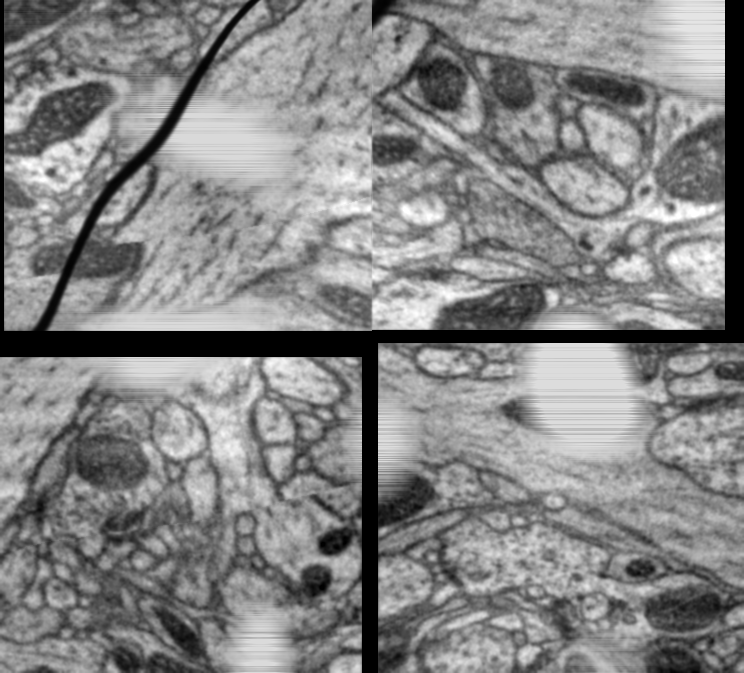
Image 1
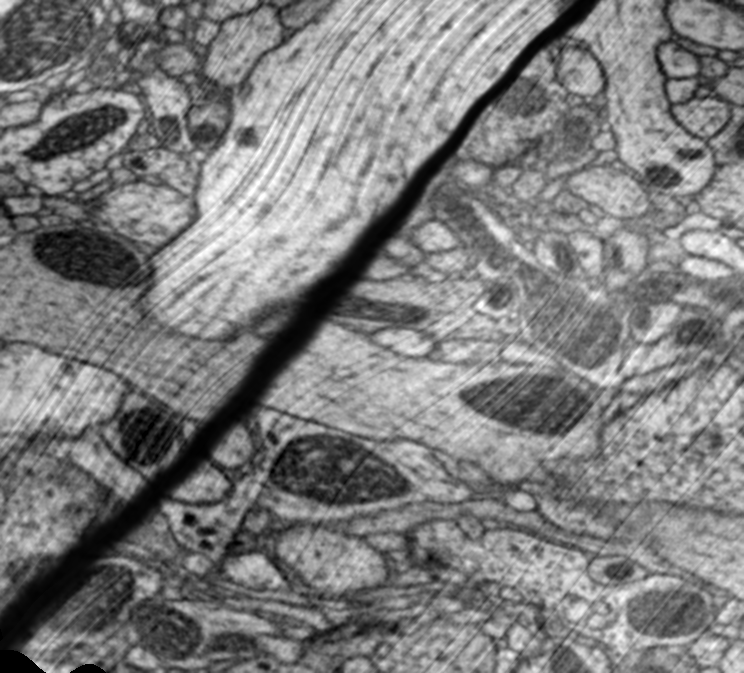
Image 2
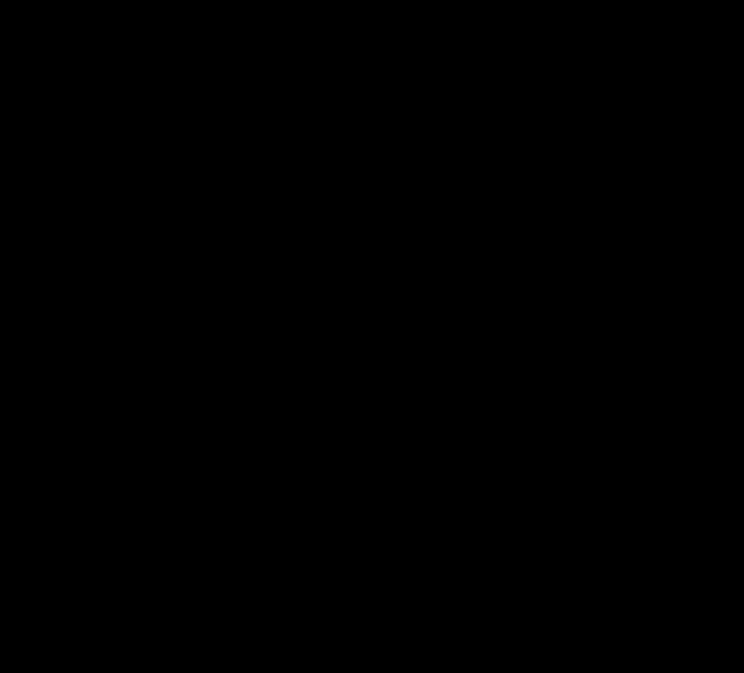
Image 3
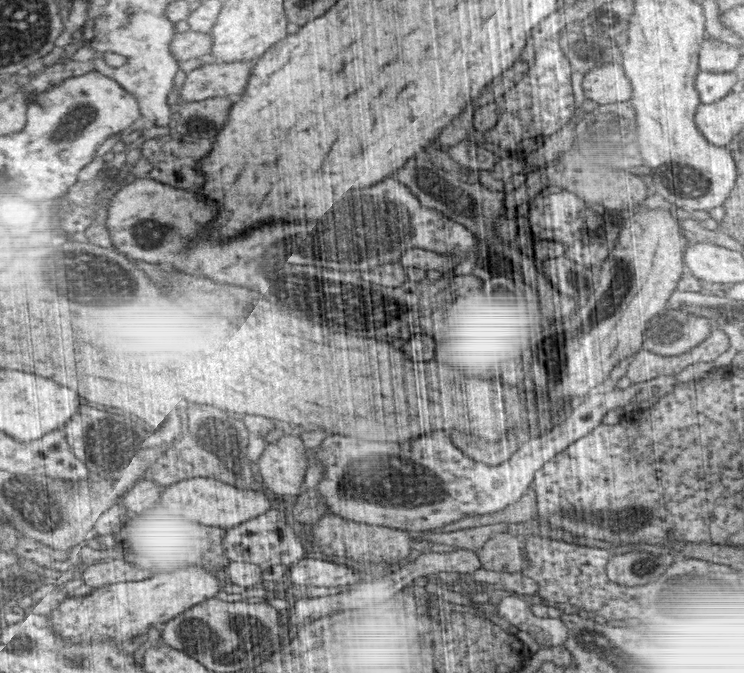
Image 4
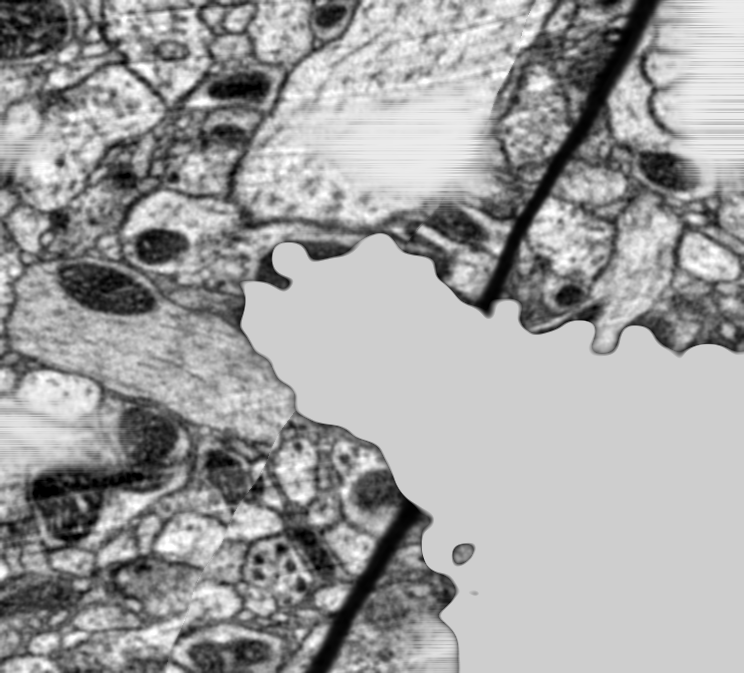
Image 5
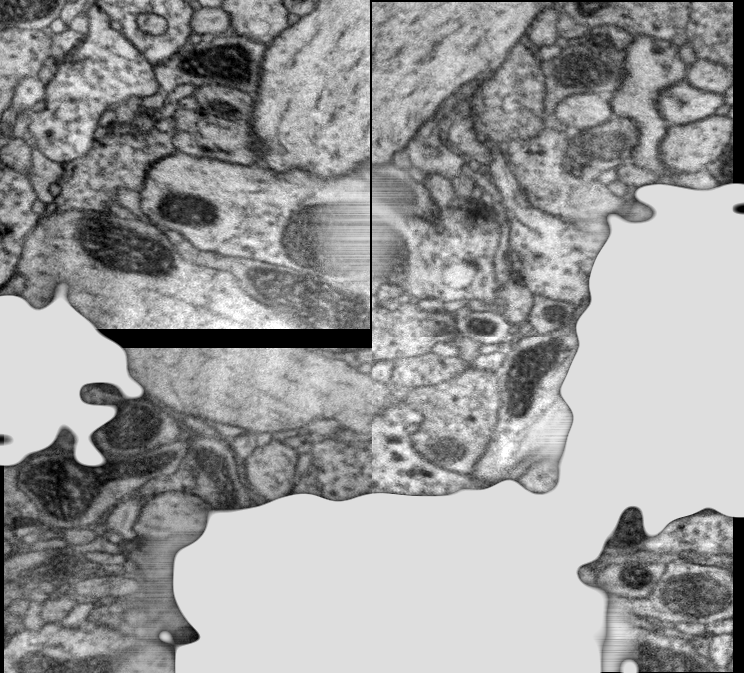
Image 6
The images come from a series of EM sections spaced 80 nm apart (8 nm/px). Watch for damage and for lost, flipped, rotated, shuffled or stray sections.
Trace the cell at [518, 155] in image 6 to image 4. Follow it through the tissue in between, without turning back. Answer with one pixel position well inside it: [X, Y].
[614, 190]

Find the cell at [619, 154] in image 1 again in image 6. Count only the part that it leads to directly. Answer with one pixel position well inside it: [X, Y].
[269, 469]

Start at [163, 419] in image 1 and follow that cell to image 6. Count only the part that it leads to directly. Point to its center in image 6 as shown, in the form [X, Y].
[582, 111]

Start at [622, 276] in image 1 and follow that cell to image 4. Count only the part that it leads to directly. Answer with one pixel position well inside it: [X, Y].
[306, 572]

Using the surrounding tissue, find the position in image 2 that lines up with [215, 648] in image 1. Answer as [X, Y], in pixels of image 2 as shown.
[580, 247]

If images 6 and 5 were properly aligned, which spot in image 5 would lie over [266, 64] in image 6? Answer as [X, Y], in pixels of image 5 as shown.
[293, 88]

